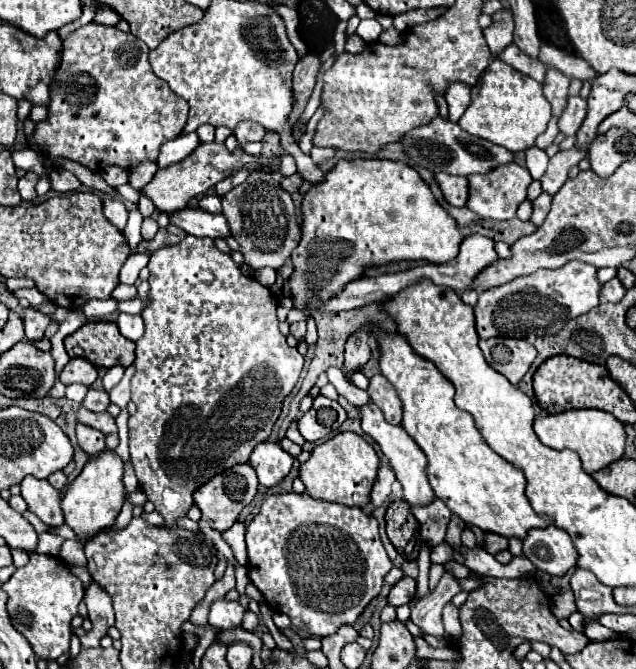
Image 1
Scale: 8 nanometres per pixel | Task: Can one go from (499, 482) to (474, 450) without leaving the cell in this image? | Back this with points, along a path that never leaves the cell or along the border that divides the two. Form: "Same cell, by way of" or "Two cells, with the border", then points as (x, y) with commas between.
Same cell, by way of (498, 472)

